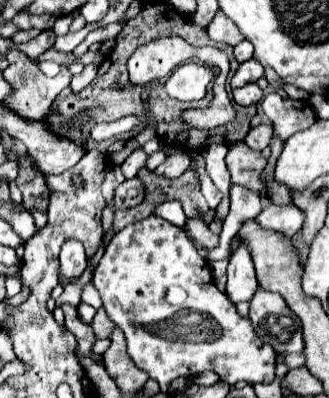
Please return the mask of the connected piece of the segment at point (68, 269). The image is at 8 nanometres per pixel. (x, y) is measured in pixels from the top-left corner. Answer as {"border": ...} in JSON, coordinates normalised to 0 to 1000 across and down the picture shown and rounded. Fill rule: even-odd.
{"border":[[[204,601],[185,621],[179,656],[185,656],[185,691],[198,701],[234,701],[264,671],[264,641],[252,611],[234,601]]]}

